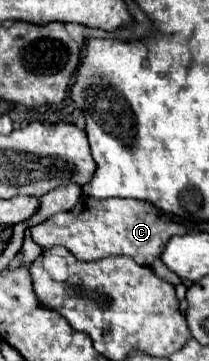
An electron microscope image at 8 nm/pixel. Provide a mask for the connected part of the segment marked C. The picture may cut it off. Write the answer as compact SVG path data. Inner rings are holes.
M82 195L82 199L70 211L56 213L48 221L32 227L32 239L42 249L62 245L80 261L126 255L140 265L150 265L154 259L158 259L172 235L186 233L188 229L182 223L166 219L164 213L150 201L94 199L88 195Z

